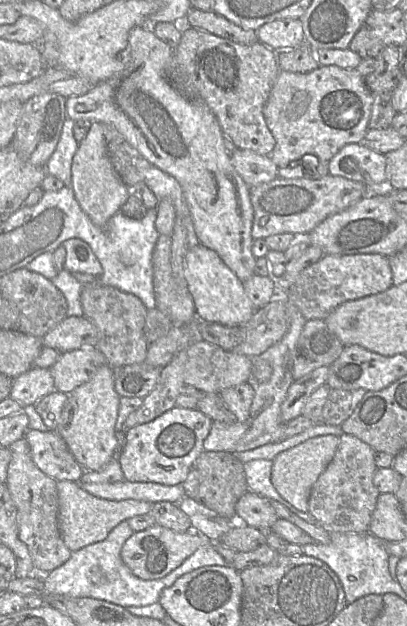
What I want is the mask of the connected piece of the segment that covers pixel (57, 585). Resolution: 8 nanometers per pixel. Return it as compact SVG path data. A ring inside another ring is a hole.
M127 520L115 526L108 536L100 541L72 552L70 558L60 567L41 578L48 594L70 597L91 597L105 600L124 608L147 606L159 601L161 592L170 587L179 577L203 566L227 565L225 559L214 546L214 541L203 543L180 566L166 576L158 579L141 579L135 576L121 558L121 549L126 540L134 533Z

